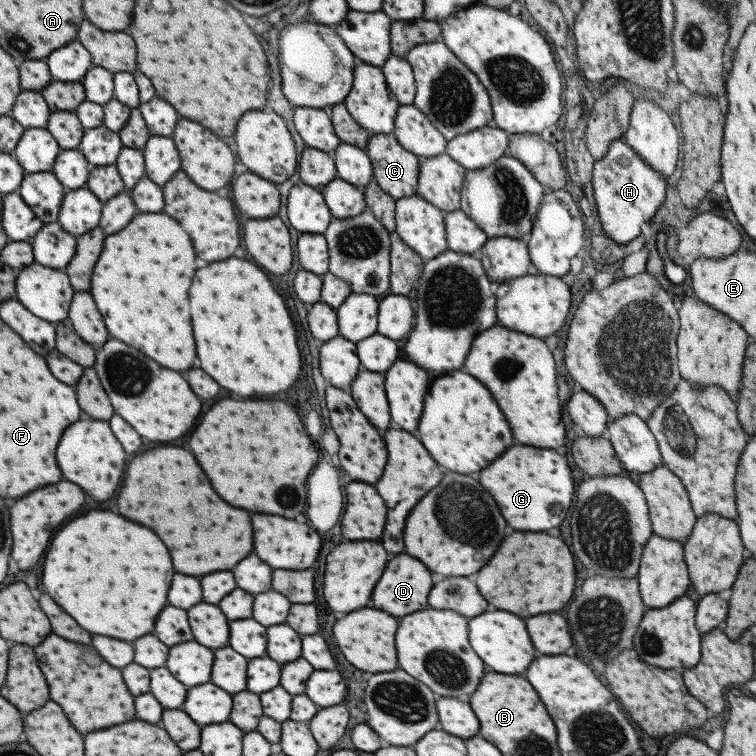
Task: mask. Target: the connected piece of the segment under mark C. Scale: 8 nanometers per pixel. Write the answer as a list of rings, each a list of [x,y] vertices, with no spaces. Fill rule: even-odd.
[[[392,133],[370,134],[364,151],[372,166],[372,179],[385,194],[394,201],[416,194],[421,159],[399,146]]]

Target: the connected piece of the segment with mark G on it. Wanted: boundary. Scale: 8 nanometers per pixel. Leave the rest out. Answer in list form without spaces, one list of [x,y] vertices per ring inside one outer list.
[[[511,446],[479,472],[479,482],[493,496],[501,516],[513,530],[541,532],[559,526],[571,506],[573,480],[569,468],[571,466],[565,464],[565,458],[553,450]]]

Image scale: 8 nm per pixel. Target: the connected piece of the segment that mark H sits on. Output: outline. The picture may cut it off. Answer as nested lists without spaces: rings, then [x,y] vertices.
[[[622,137],[613,139],[601,159],[592,168],[592,196],[596,216],[603,233],[615,243],[624,245],[639,234],[643,222],[647,222],[663,203],[665,179],[653,167],[649,167]]]

